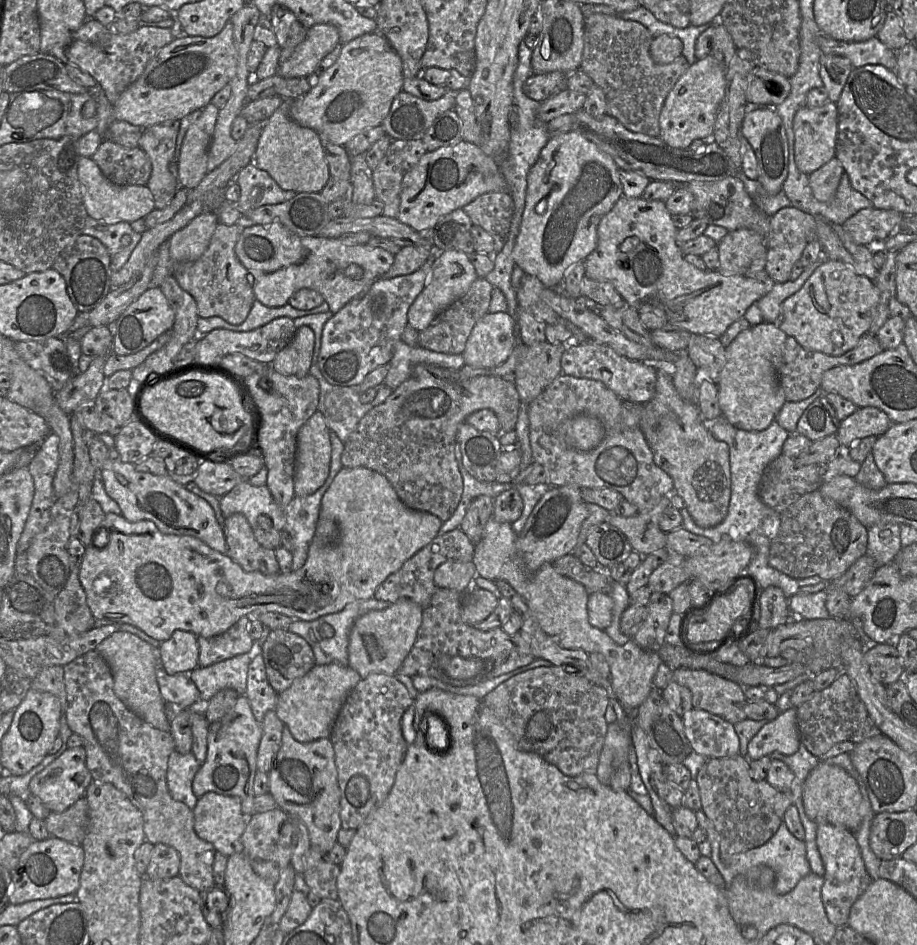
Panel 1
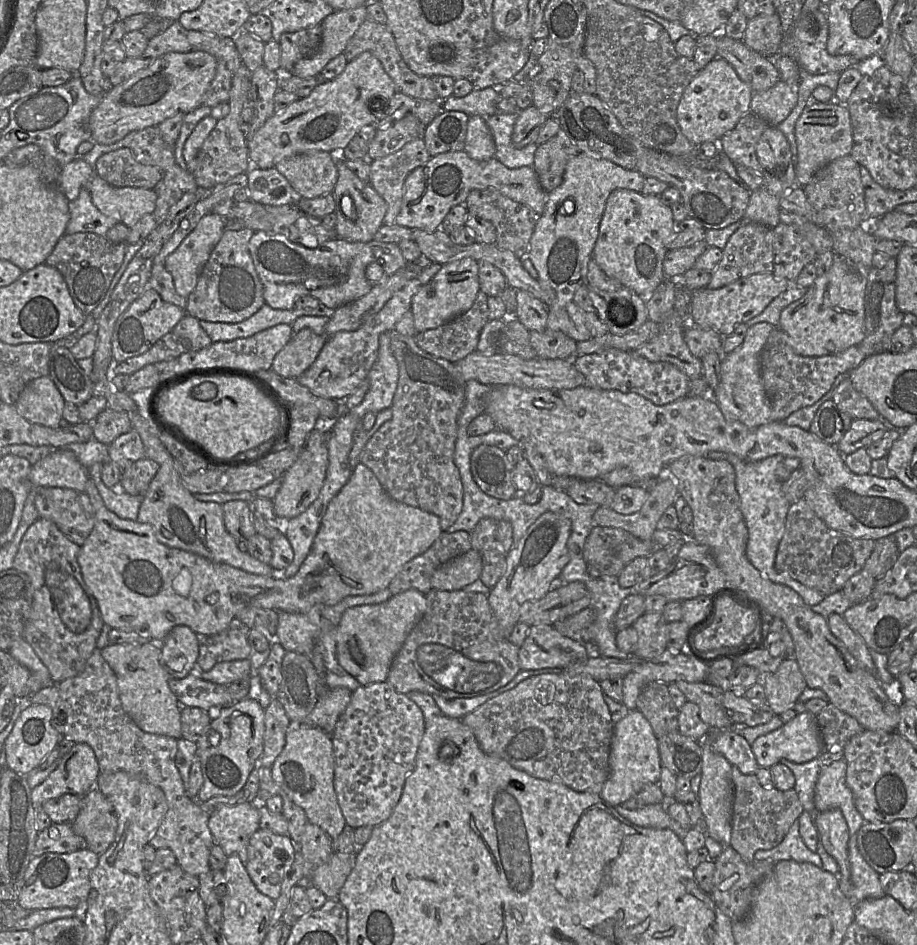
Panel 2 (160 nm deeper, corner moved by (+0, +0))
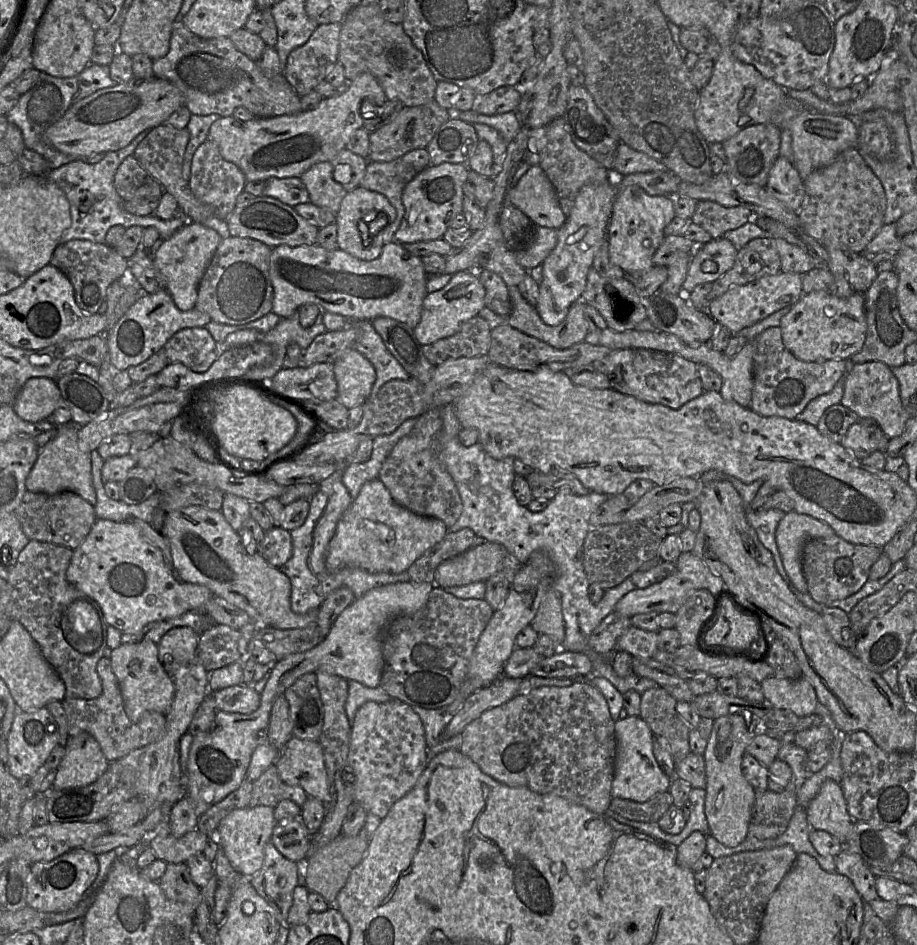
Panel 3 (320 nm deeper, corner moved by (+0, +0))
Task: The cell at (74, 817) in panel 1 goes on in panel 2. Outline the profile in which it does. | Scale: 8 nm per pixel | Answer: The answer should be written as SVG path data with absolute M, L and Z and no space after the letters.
M97 788L83 796L80 811L71 826L85 840L86 848L103 854L115 839L118 825L112 803Z

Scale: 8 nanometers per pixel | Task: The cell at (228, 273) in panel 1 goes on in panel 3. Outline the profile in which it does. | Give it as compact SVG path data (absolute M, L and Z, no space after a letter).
M234 236L223 239L199 283L195 308L209 314L212 321L229 325L245 324L271 312L271 252L272 248L259 240Z

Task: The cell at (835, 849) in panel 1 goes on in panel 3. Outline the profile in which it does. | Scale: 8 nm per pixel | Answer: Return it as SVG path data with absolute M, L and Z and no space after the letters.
M826 780L805 810L812 829L826 831L842 844L846 843L855 821L848 813L840 783Z

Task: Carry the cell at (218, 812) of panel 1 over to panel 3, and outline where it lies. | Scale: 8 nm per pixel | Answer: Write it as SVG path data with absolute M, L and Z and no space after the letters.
M265 805L232 810L220 821L215 837L231 866L237 872L244 876L253 876L261 869L265 845L271 841L272 832L277 822L274 817L274 808Z

